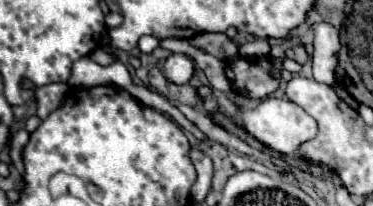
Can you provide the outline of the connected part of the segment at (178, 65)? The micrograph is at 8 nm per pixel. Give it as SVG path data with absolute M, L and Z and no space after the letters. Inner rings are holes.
M171 54L165 60L163 76L171 84L187 84L191 80L191 76L193 76L193 62L191 62L191 58L185 56L185 54Z

